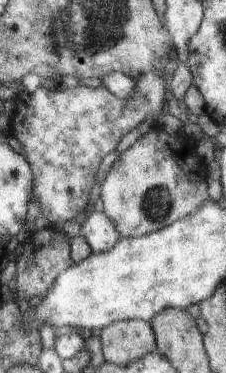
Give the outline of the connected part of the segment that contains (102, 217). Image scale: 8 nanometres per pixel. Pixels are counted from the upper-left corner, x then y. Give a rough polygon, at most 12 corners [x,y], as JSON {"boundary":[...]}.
{"boundary":[[92,211],[81,227],[95,253],[110,250],[120,233],[104,211]]}

